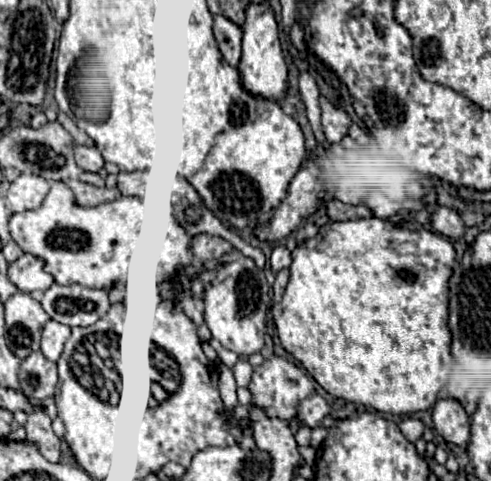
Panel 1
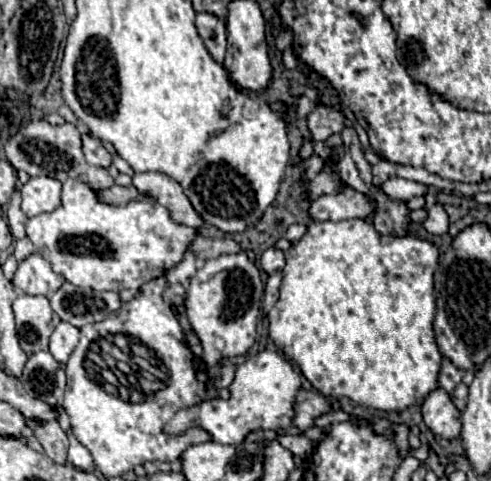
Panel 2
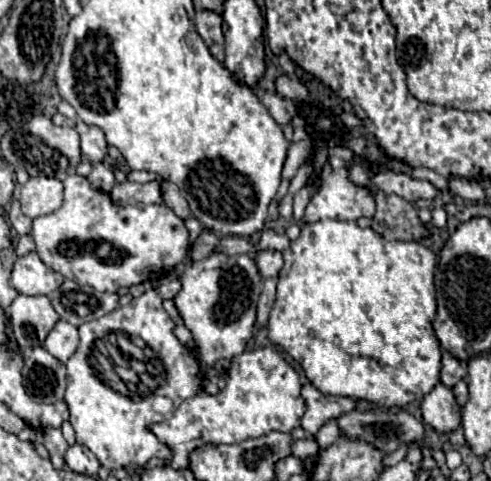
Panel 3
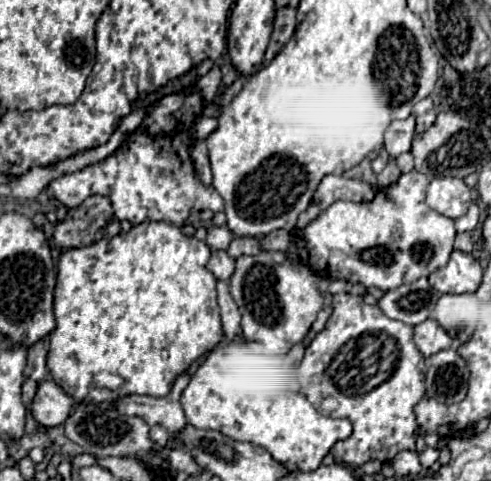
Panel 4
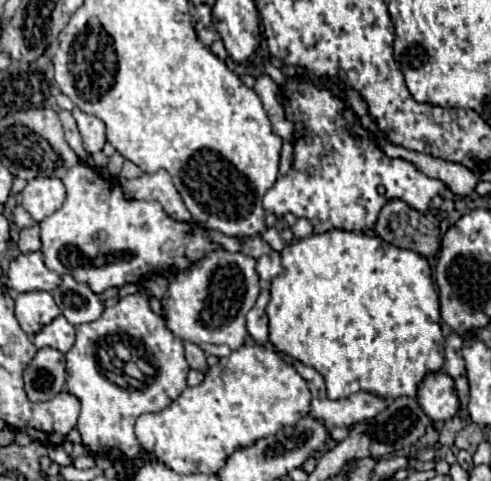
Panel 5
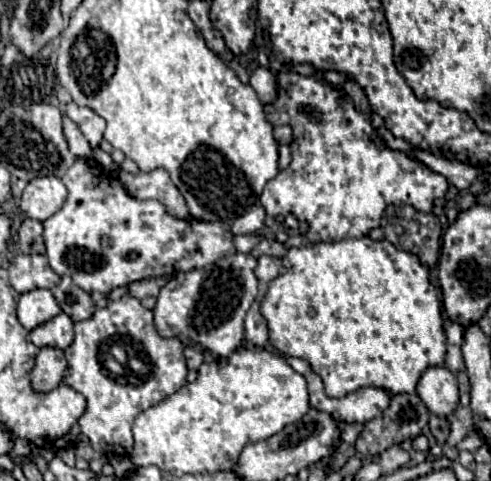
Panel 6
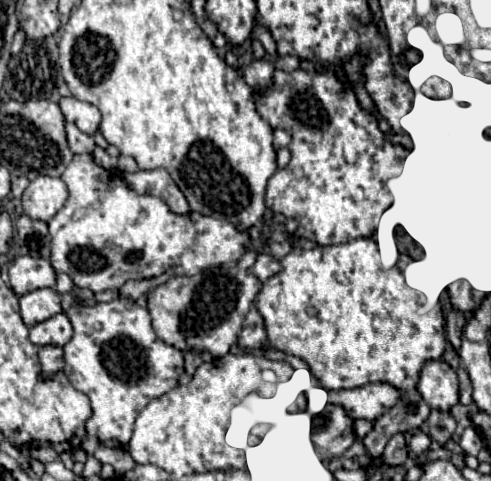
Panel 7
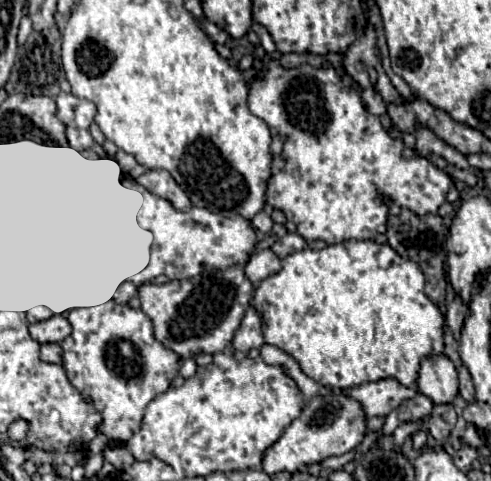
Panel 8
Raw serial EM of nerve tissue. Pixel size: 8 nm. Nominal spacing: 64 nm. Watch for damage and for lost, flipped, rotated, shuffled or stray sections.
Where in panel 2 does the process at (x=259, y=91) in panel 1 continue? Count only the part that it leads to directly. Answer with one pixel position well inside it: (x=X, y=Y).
(x=248, y=62)

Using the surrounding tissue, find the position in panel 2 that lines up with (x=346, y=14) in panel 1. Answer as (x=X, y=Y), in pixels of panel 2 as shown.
(x=336, y=13)

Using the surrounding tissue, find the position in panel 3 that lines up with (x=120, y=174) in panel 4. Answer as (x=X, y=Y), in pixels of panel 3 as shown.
(x=370, y=174)

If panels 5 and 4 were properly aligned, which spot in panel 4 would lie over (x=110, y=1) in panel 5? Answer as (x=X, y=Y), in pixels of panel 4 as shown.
(x=380, y=1)

